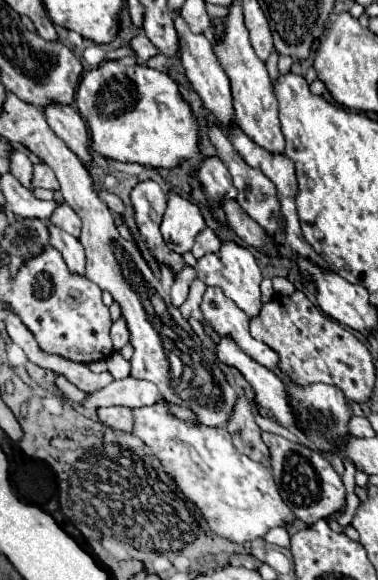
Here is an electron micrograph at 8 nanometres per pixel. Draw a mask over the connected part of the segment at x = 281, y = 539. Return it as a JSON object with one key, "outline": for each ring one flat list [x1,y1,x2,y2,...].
{"outline":[[273,527,267,531,267,535,263,537,267,543,273,543,273,545,279,545,279,547,289,547,289,533,285,527]]}

